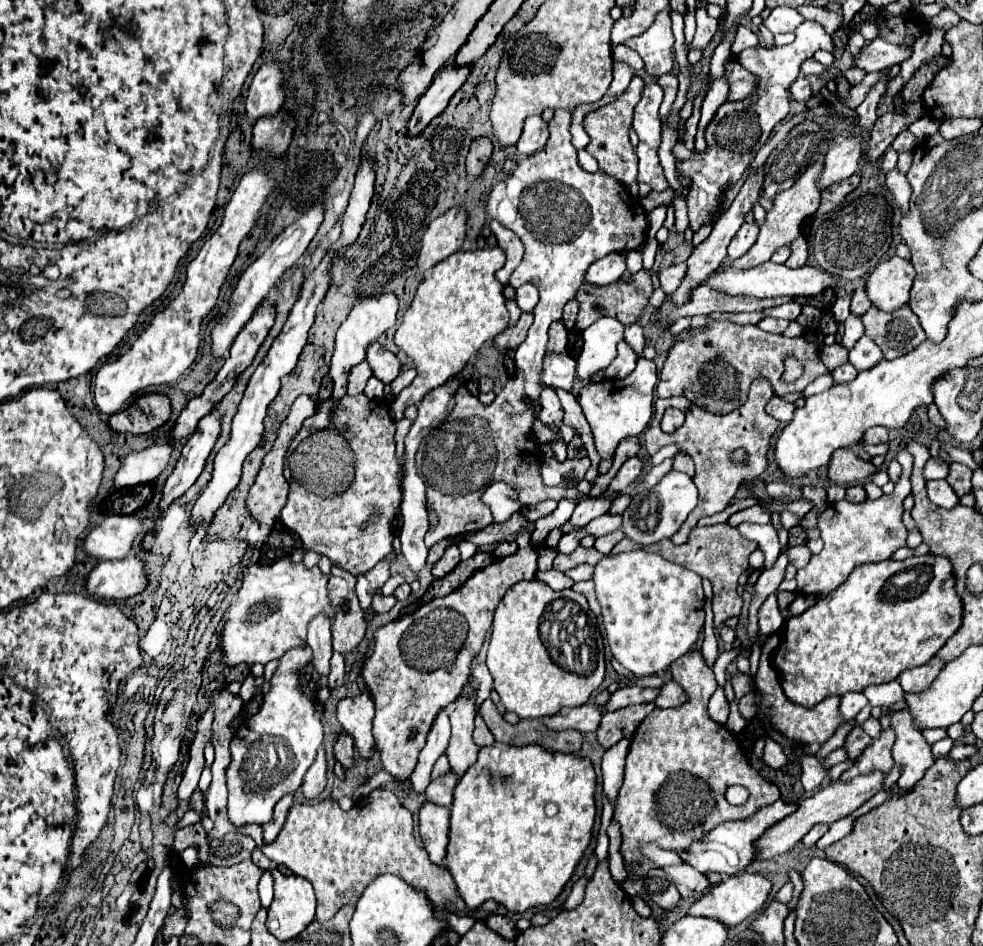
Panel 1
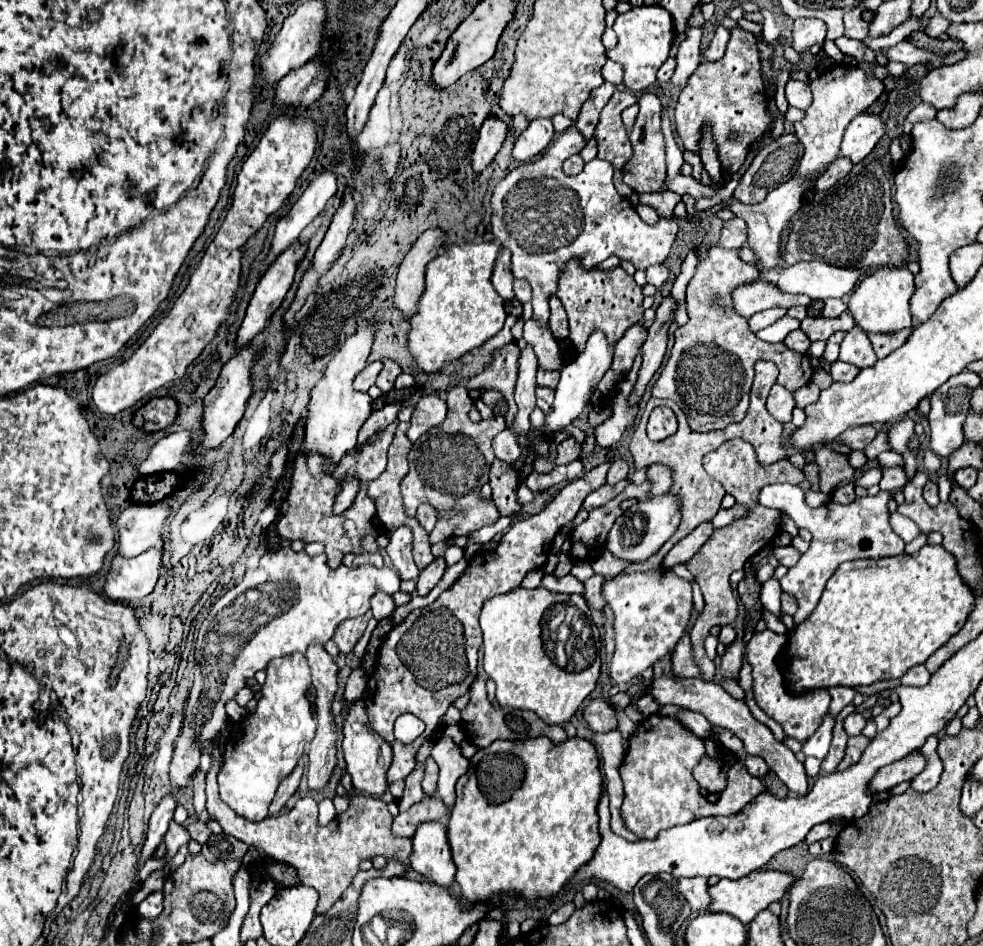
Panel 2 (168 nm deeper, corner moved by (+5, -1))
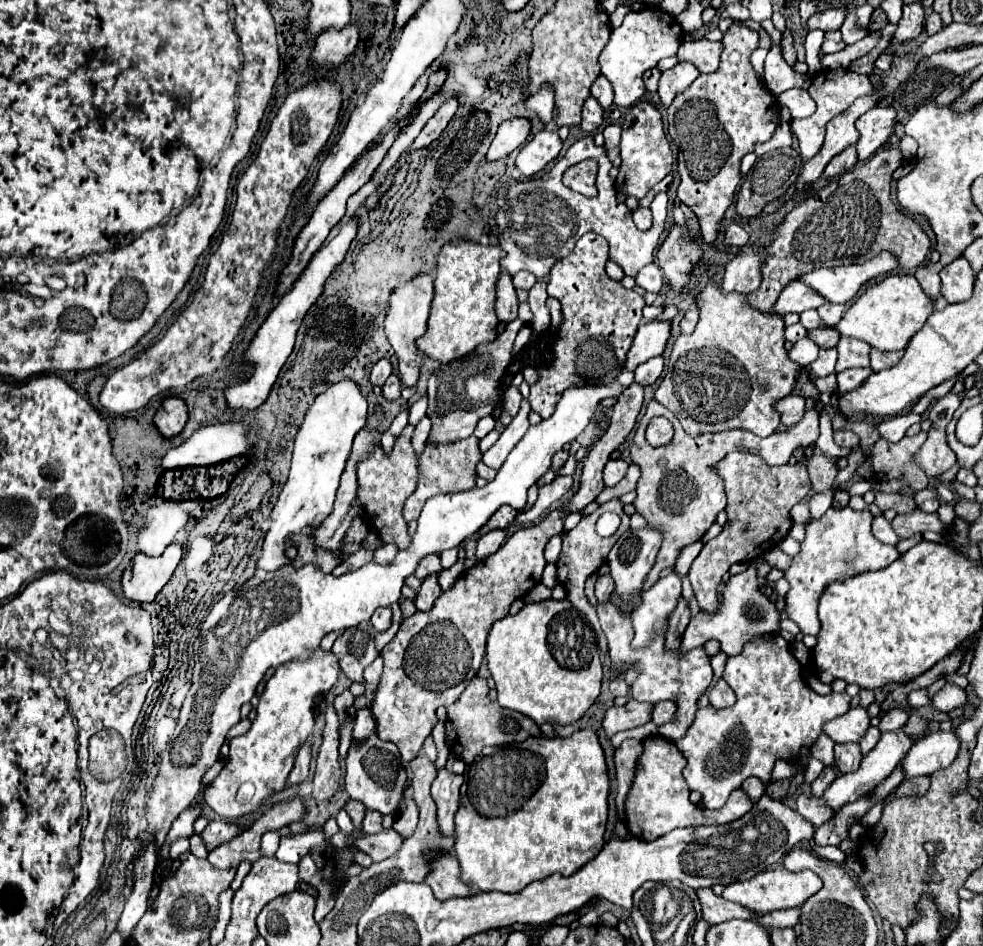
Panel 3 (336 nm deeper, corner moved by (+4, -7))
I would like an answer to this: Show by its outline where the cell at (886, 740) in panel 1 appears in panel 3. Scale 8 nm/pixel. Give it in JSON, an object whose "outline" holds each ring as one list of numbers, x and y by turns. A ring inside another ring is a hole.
{"outline":[[841,743,841,745,835,745,835,765,837,765,839,773,857,771,859,763,861,763,859,743]]}

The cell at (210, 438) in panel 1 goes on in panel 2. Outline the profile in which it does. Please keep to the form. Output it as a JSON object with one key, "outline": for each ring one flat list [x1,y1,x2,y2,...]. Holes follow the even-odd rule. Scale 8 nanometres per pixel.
{"outline":[[250,345,240,349,222,369,216,385,210,389,210,393,204,399,204,415,202,415,202,441,196,445,196,455,204,455,206,451,216,449,226,437,232,435,236,423,244,415,246,399,252,395,250,387,250,369,256,359,256,353,252,353]]}

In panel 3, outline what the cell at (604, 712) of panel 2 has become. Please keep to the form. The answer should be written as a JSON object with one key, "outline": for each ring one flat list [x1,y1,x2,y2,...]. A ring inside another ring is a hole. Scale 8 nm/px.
{"outline":[[631,699,625,707,607,709,603,719,603,729,611,737,619,731,641,727,651,721,651,711,653,711,653,703,639,703]]}

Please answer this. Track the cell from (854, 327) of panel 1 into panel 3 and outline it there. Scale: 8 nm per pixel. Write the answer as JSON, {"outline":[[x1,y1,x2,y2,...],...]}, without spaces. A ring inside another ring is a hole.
{"outline":[[821,349,819,359,815,359,807,369,813,371,817,377,825,377,829,373,835,373,835,361,837,361,837,351,835,349]]}

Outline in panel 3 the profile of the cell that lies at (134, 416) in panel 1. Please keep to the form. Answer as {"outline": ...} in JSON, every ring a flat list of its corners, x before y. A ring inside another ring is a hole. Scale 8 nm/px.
{"outline":[[167,397,155,415,155,425,165,437,179,435,181,429,185,427,185,421,187,421,187,405,179,397]]}

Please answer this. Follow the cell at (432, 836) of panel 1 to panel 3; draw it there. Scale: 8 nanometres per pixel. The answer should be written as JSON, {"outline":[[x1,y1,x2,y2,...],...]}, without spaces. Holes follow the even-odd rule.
{"outline":[[435,853,435,859,431,861,431,873,425,879,425,883,429,883,429,887,433,889,433,895,439,901,473,895,473,887,461,881,459,861,447,853]]}

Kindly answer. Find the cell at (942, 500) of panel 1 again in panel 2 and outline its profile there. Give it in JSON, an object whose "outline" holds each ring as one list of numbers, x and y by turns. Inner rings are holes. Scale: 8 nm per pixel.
{"outline":[[928,481,926,487,924,487,924,499,930,507,936,507,940,503,940,497,938,497,938,485,936,481]]}

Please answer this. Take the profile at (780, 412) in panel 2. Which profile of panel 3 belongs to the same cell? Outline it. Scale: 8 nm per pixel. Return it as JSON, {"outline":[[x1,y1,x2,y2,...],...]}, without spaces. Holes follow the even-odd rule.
{"outline":[[789,395,781,401,777,401,777,411,781,413,783,425,787,425,787,427,795,425,805,415,805,399,797,397,797,395]]}

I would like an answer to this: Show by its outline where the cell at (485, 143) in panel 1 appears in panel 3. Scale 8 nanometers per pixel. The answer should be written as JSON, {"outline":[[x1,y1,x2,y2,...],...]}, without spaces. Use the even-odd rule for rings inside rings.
{"outline":[[515,117,515,119,503,121,503,125,499,125,497,135,489,147,487,159,495,161,501,157,507,157,511,151,515,151,519,145,525,143,529,133,531,133,531,123,525,117]]}

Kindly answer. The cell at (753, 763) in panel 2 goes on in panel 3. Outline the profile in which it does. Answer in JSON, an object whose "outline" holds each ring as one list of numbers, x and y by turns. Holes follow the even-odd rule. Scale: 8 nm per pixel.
{"outline":[[749,777,745,783,743,783,743,787,741,789,745,789,745,793,749,795,749,799,753,801,753,803,757,803,759,799,761,799,761,795,763,795,763,791,765,791,765,785,761,783,761,781,757,781,757,777]]}

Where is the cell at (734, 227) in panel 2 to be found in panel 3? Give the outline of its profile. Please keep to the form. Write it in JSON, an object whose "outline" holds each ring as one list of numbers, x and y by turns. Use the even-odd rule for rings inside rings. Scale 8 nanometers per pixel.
{"outline":[[729,225,725,231,725,245,727,247,743,247,749,239,749,233,741,225]]}

